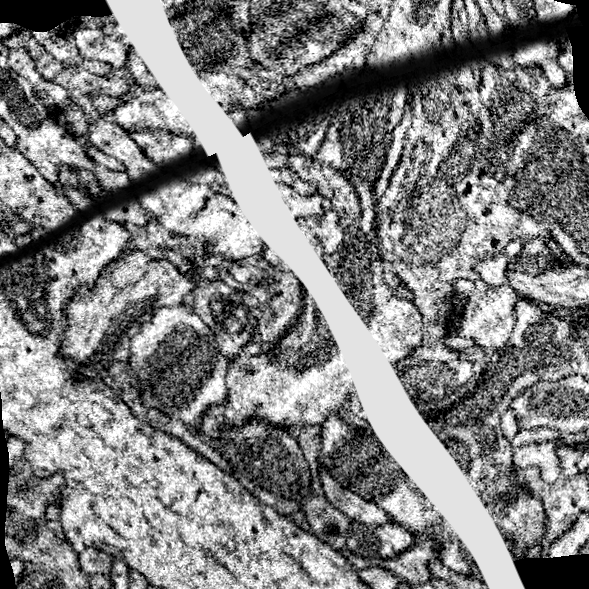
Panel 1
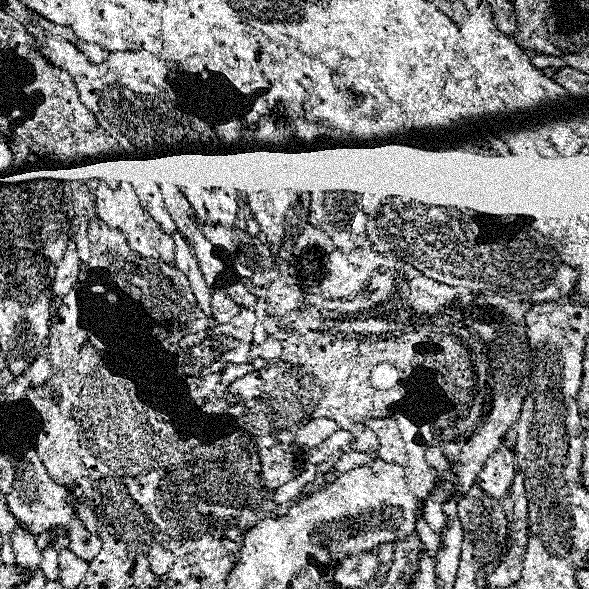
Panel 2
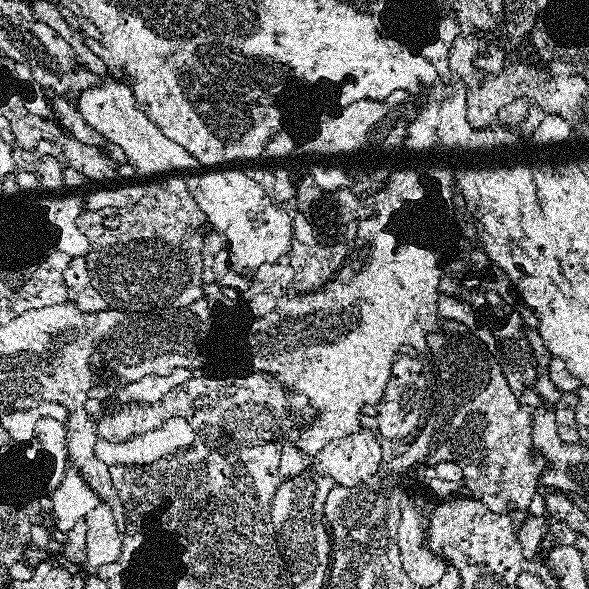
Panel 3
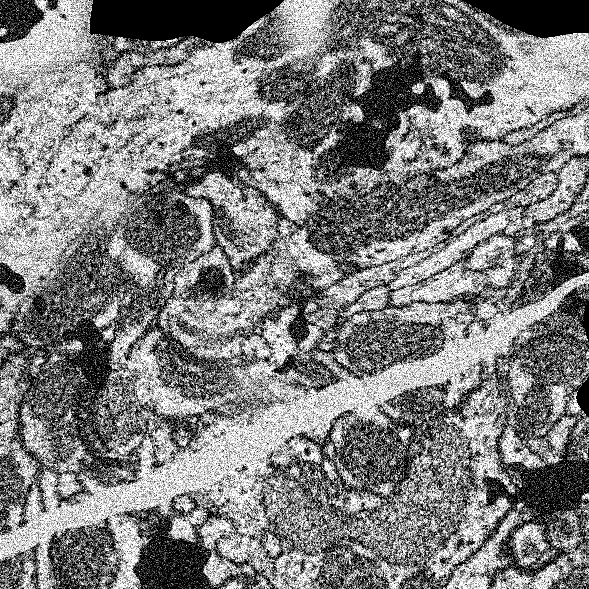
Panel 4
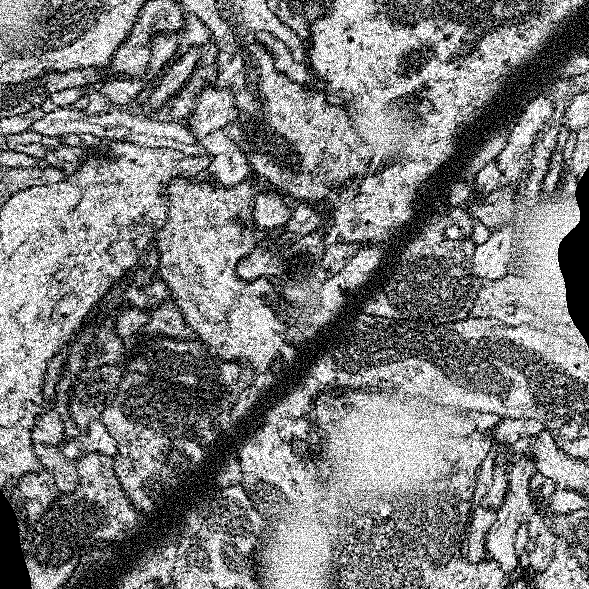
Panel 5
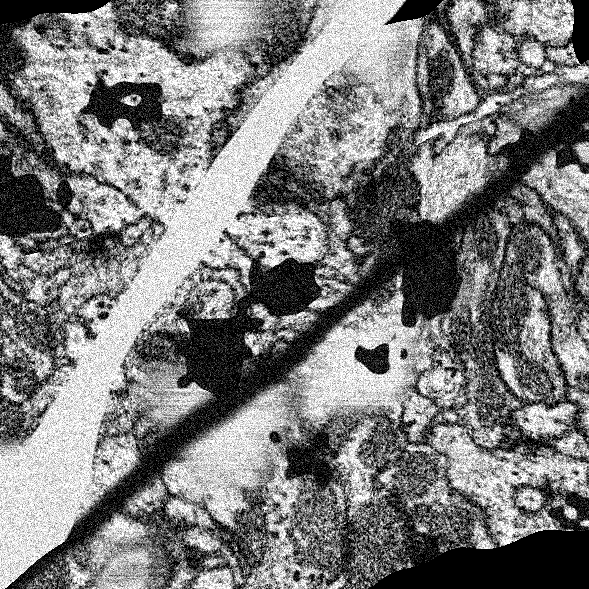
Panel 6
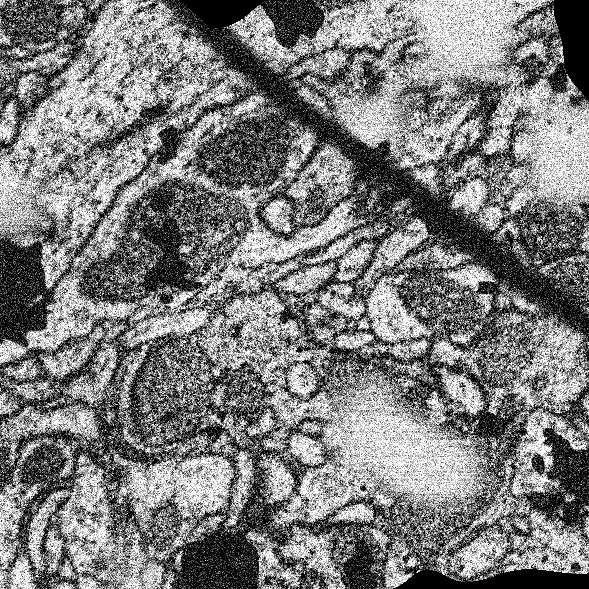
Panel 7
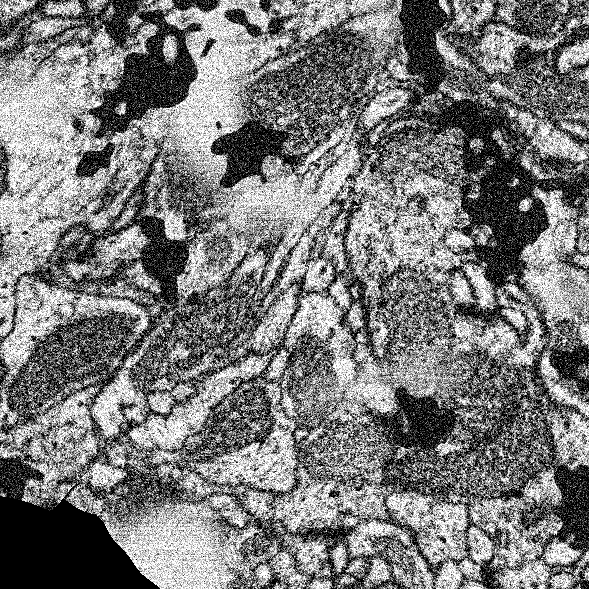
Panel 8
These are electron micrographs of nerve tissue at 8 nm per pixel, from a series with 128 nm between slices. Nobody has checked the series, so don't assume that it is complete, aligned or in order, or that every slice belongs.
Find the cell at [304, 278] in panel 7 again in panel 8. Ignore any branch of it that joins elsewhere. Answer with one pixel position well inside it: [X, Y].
[297, 264]

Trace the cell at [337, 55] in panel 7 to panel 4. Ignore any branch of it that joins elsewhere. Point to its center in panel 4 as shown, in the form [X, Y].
[390, 229]

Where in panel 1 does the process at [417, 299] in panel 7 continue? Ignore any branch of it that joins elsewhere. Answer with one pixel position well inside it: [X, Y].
[234, 232]

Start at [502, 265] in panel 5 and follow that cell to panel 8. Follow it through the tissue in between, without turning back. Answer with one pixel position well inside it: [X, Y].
[167, 360]

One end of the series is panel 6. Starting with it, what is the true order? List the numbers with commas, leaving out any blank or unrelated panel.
6, 5, 3, 1, 4, 2, 8, 7

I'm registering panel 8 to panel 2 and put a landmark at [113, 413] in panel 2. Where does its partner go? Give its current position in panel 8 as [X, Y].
[347, 449]

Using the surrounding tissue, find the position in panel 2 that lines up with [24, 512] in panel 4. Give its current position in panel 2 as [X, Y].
[534, 504]

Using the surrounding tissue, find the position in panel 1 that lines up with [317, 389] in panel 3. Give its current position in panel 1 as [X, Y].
[408, 292]

